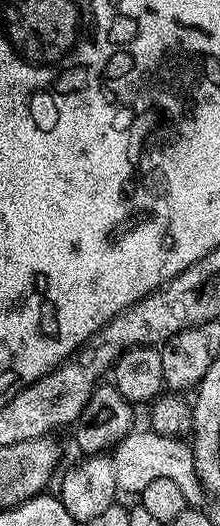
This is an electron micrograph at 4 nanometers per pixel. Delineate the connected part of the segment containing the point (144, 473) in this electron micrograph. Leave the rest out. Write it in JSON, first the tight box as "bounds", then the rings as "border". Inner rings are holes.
{"bounds":[113,429,204,505],"border":[[[132,429],[127,436],[116,443],[113,448],[115,460],[115,476],[117,485],[124,492],[141,493],[145,485],[158,481],[160,477],[166,477],[168,481],[177,481],[181,493],[185,493],[185,501],[189,505],[195,505],[199,498],[204,498],[203,486],[199,484],[197,469],[195,468],[195,453],[190,442],[182,438],[158,435],[150,429]]]}

